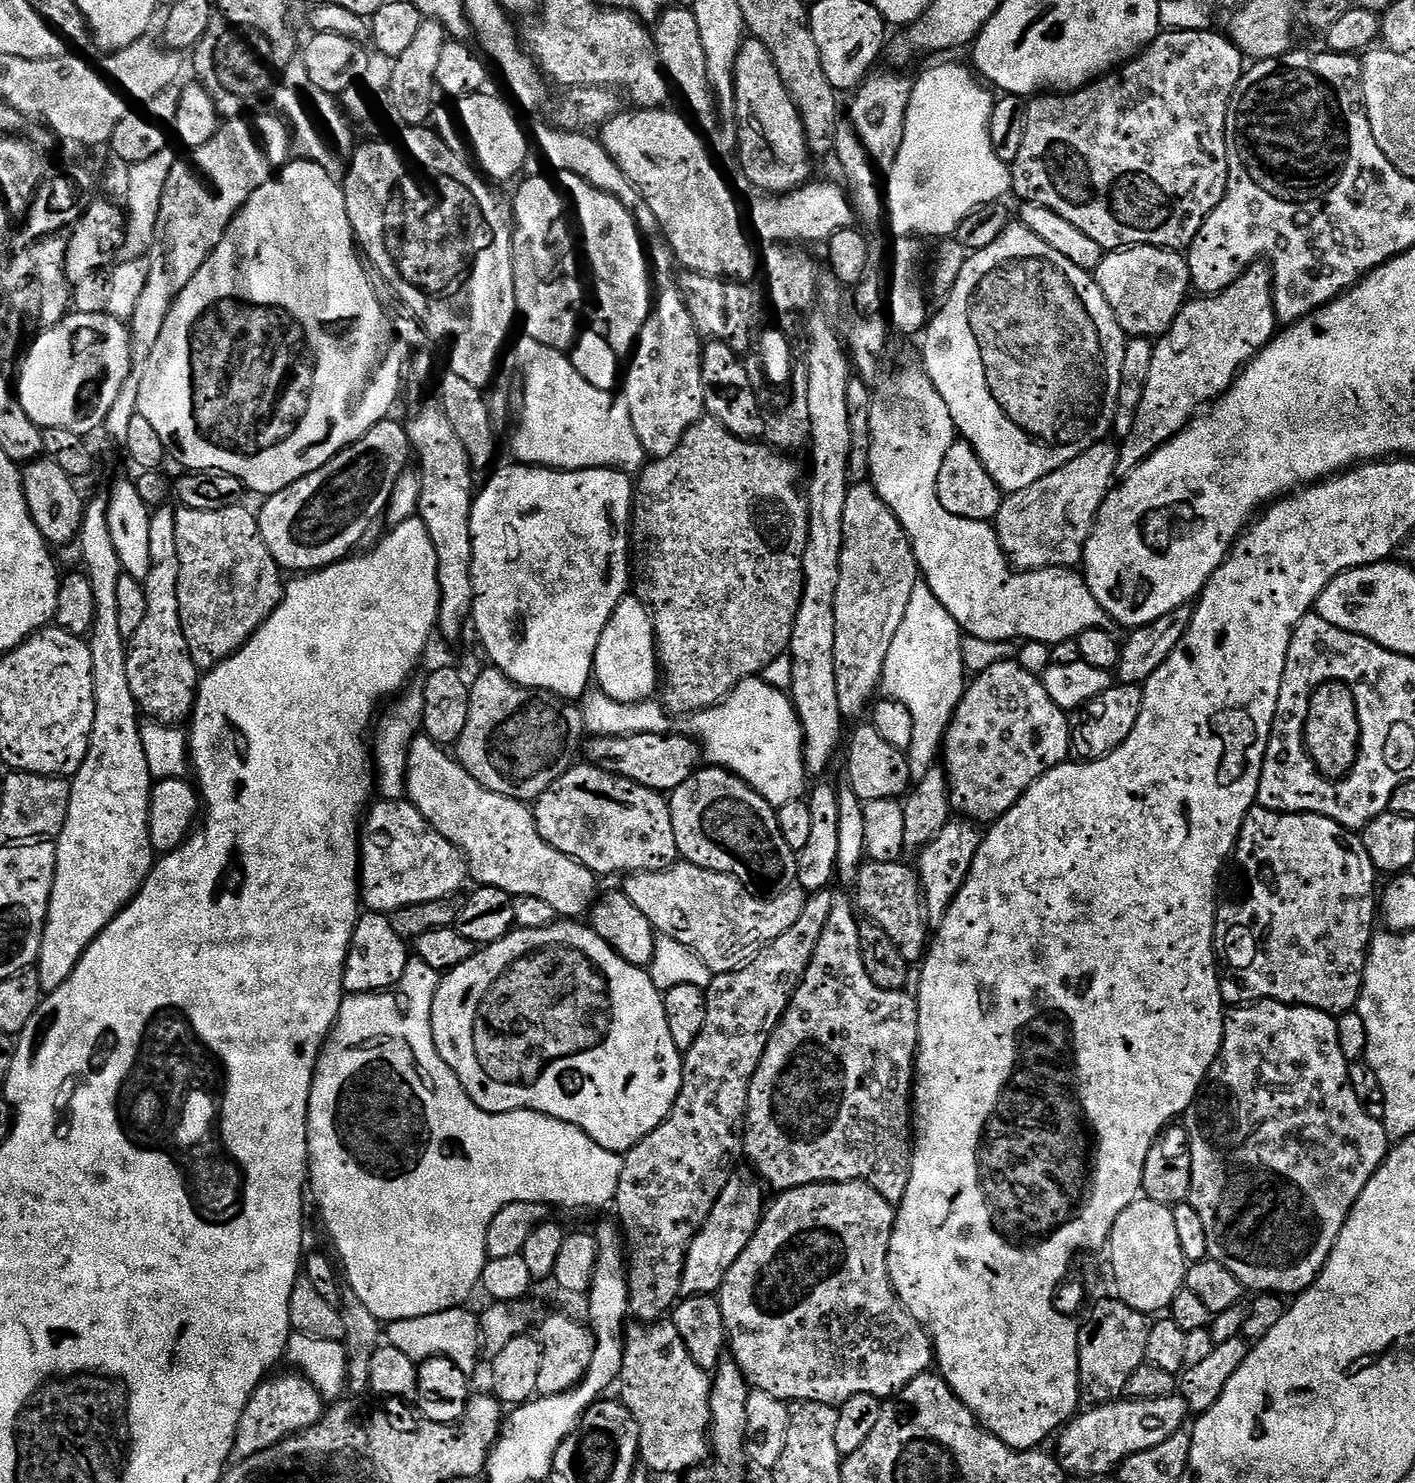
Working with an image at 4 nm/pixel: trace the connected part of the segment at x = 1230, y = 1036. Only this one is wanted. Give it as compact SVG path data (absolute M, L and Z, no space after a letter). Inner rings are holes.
M1257 1000L1255 1004L1229 1007L1224 1014L1224 1041L1220 1047L1220 1057L1210 1066L1204 1085L1182 1117L1184 1129L1188 1132L1188 1149L1192 1159L1187 1203L1192 1204L1202 1218L1208 1259L1222 1262L1222 1266L1226 1266L1226 1270L1230 1270L1230 1274L1234 1274L1234 1278L1238 1278L1245 1289L1256 1294L1283 1294L1292 1298L1305 1292L1315 1282L1326 1258L1330 1258L1330 1250L1334 1250L1334 1242L1338 1242L1338 1234L1342 1234L1342 1226L1354 1202L1358 1202L1358 1194L1366 1190L1366 1182L1374 1178L1378 1166L1382 1166L1388 1157L1390 1137L1384 1128L1384 1121L1375 1120L1366 1114L1362 1102L1358 1102L1358 1094L1354 1094L1354 1086L1350 1086L1350 1061L1343 1056L1342 1047L1339 1046L1336 1021L1337 1017L1331 1012L1283 1004L1277 1000Z

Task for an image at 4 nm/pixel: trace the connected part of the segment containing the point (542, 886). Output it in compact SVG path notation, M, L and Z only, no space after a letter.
M418 734L412 740L410 754L408 755L408 790L407 799L412 805L442 834L450 843L456 845L468 862L468 871L477 885L485 888L501 888L512 897L522 895L534 895L548 902L560 918L580 918L589 911L598 899L596 883L598 877L586 866L582 866L577 860L572 860L566 854L554 850L538 834L536 817L533 809L525 801L506 798L494 794L494 790L486 790L474 779L460 761L448 756L443 747L435 744L431 737Z

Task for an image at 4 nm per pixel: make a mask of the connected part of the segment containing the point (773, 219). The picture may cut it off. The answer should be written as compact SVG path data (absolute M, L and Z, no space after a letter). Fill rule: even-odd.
M809 182L803 188L795 188L792 192L756 194L752 200L752 205L749 208L747 205L746 208L746 216L750 221L751 231L753 233L756 231L764 239L764 242L804 242L800 240L826 242L838 230L853 227L857 223L858 217L856 211L852 209L852 201L847 191L839 183L837 183L838 185L816 183Z

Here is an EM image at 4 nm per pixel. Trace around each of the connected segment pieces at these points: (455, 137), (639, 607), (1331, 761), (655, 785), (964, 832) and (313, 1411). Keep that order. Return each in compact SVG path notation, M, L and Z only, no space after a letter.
M488 95L459 97L455 101L457 117L454 113L437 107L434 112L434 128L450 147L459 149L461 147L461 124L464 127L464 136L468 139L469 146L472 147L472 156L477 160L475 163L478 165L479 171L493 181L508 180L511 176L519 174L528 152L530 154L530 142L526 137L526 130L524 132L519 122L516 121L515 114L498 97Z
M629 594L621 600L606 630L602 630L596 651L594 680L599 691L627 704L649 699L657 691L656 631L652 628L649 609L635 595Z
M1325 681L1316 688L1310 700L1309 722L1306 738L1311 760L1328 779L1343 779L1356 764L1360 746L1360 723L1356 699L1347 684L1340 681Z
M683 734L597 736L591 742L590 763L595 768L612 772L661 794L671 794L678 786L682 786L682 782L694 775L702 764L699 744L691 736Z
M952 818L935 838L918 853L918 875L920 891L924 898L924 911L929 925L939 926L944 921L946 910L954 902L958 890L966 882L966 874L970 874L970 866L974 862L974 854L978 854L978 846L982 832L973 821L967 818Z
M273 1375L265 1379L254 1395L248 1399L248 1405L238 1422L236 1431L234 1452L237 1457L257 1456L263 1448L280 1443L285 1436L291 1436L293 1432L301 1432L304 1428L309 1428L311 1424L318 1423L324 1415L326 1401L320 1391L311 1384L307 1376L291 1375Z

